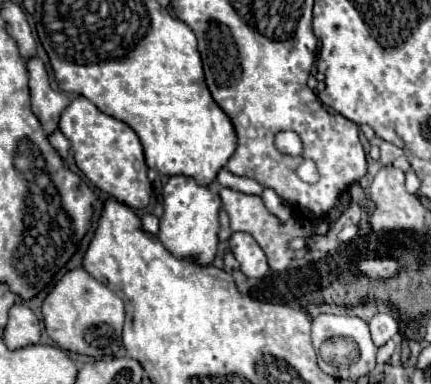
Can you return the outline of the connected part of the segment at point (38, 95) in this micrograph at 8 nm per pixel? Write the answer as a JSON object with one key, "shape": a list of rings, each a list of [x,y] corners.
{"shape":[[[34,57],[28,63],[30,73],[30,95],[32,95],[32,111],[38,117],[42,129],[46,135],[52,135],[58,129],[60,113],[68,105],[68,97],[52,91],[48,83],[48,75],[44,69],[44,63]]]}

